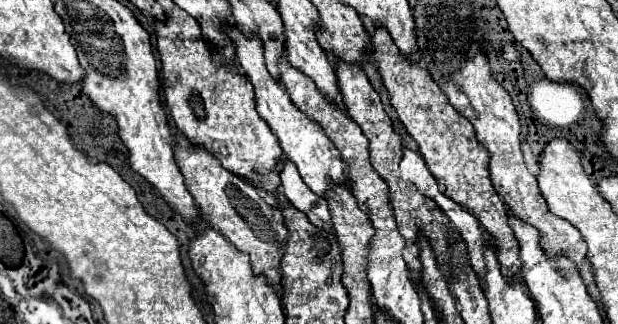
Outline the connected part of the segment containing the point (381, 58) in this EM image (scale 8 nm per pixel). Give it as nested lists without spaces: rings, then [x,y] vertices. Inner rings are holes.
[[[375,27],[371,43],[373,43],[373,59],[389,91],[391,105],[397,111],[409,135],[417,141],[429,171],[433,173],[437,183],[445,187],[443,193],[453,201],[457,201],[459,205],[467,207],[469,213],[477,217],[477,221],[493,235],[495,245],[499,247],[497,255],[499,255],[499,263],[503,265],[503,273],[507,277],[519,275],[521,271],[519,247],[515,243],[515,235],[511,227],[507,225],[507,209],[489,179],[489,171],[487,171],[489,155],[485,147],[477,145],[473,125],[459,111],[455,111],[455,107],[449,103],[447,95],[435,83],[435,79],[427,69],[421,69],[419,63],[401,55],[399,47],[385,31],[385,27]]]

